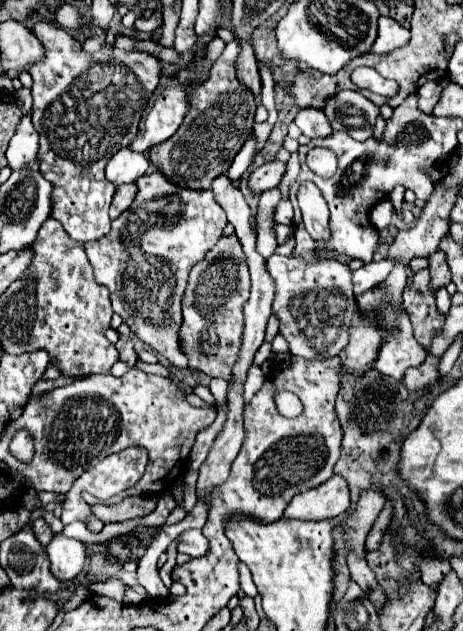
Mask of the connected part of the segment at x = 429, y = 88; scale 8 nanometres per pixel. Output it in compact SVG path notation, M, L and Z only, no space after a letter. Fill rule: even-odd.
M424 83L424 85L416 91L420 111L430 113L430 111L434 109L434 105L438 103L440 93L442 93L442 85L440 85L440 83Z

